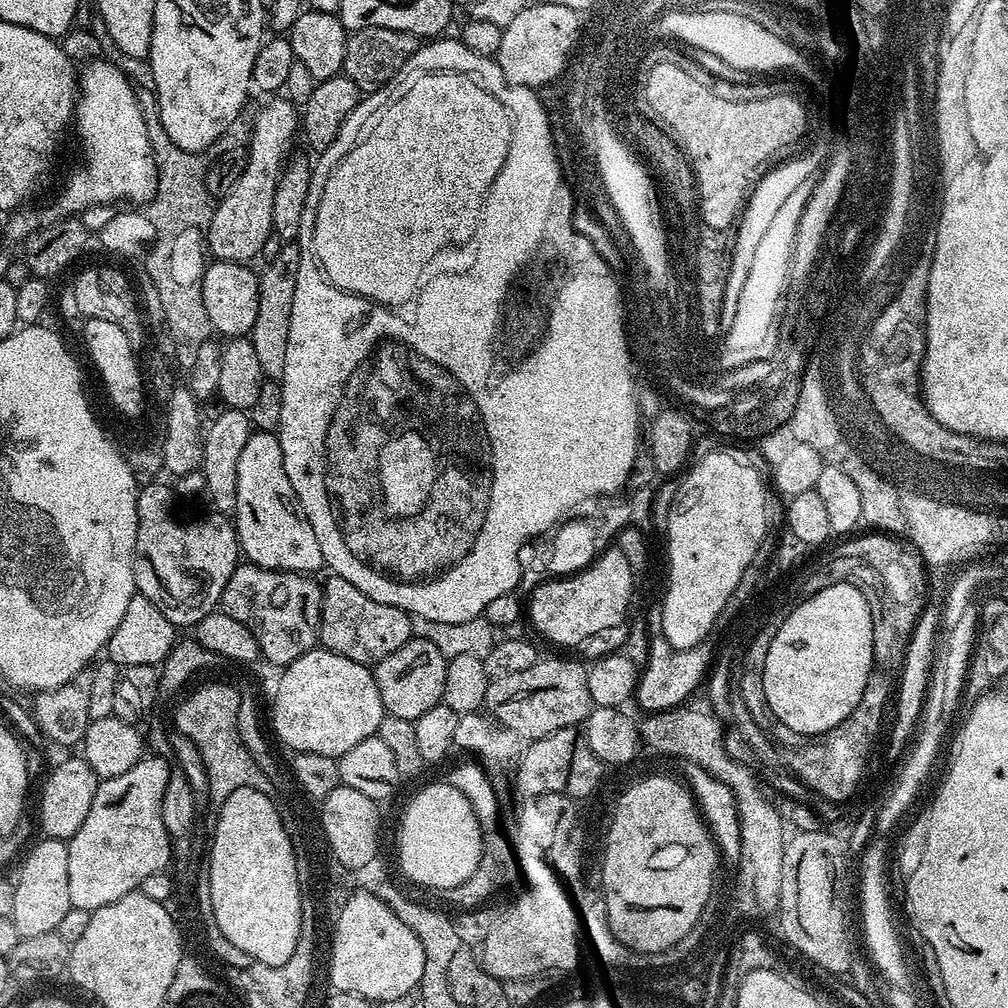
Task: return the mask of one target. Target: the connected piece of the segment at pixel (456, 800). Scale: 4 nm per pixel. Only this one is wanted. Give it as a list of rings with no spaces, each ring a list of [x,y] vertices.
[[[450,783],[428,784],[404,808],[404,817],[400,820],[400,868],[424,888],[454,888],[466,883],[482,867],[486,856],[484,840],[486,836],[480,831],[480,819],[466,797]]]

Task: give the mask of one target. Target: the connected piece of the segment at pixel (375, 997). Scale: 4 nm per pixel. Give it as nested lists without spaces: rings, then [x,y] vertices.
[[[356,890],[340,908],[336,916],[336,929],[332,932],[332,953],[328,956],[328,976],[332,979],[332,988],[337,992],[358,994],[373,1002],[402,998],[415,991],[423,978],[424,952],[423,942],[414,934],[414,930],[402,919],[386,901],[380,900],[372,892]]]

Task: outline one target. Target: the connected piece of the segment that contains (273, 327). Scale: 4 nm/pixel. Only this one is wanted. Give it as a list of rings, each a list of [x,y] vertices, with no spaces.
[[[284,242],[276,263],[267,265],[259,273],[260,293],[258,294],[258,318],[254,318],[254,326],[250,339],[254,351],[258,354],[258,362],[262,366],[265,377],[280,378],[286,366],[286,342],[290,338],[290,314],[294,306],[294,290],[300,269],[302,248],[296,242]]]

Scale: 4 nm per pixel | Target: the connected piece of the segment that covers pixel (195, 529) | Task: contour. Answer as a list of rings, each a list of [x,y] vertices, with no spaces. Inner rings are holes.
[[[148,484],[139,489],[138,502],[138,538],[136,539],[136,591],[139,595],[150,598],[172,625],[195,624],[206,618],[219,605],[222,590],[226,590],[226,582],[230,582],[230,574],[234,574],[236,565],[241,563],[242,553],[240,541],[236,538],[235,523],[227,515],[211,514],[201,520],[179,520],[172,513],[174,492],[164,484]]]

